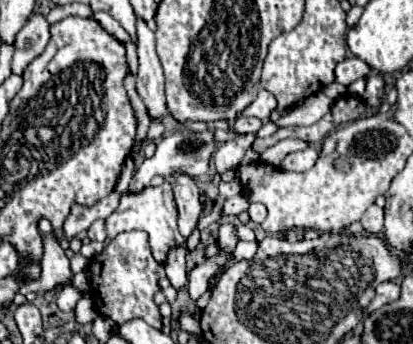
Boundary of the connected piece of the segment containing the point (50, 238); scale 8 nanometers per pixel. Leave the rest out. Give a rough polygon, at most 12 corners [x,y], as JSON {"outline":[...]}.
{"outline":[[39,219],[43,239],[41,279],[18,293],[69,285],[71,269],[49,219]]}

